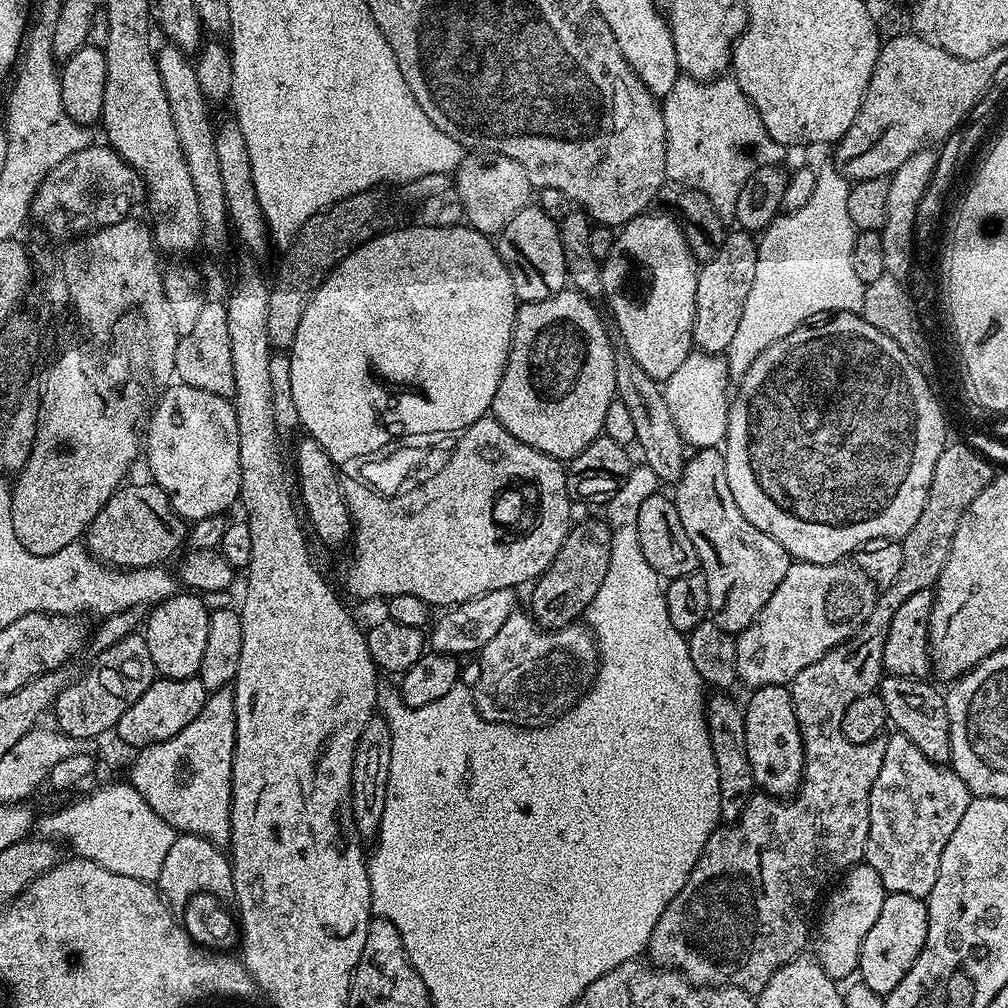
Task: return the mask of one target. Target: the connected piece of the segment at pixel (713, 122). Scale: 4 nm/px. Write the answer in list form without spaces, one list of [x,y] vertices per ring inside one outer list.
[[[681,74],[670,94],[663,97],[662,107],[666,126],[665,177],[673,184],[702,190],[722,218],[735,213],[738,190],[742,190],[746,178],[760,168],[779,165],[786,152],[785,145],[770,138],[756,108],[731,75],[705,82]]]

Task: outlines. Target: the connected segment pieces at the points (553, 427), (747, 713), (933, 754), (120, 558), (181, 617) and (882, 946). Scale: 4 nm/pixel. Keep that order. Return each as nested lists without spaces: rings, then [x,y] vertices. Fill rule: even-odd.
[[[565,290],[545,300],[524,302],[517,307],[514,330],[512,331],[512,349],[508,352],[508,361],[504,367],[502,382],[498,382],[498,390],[494,394],[494,402],[490,409],[494,419],[503,428],[510,430],[510,434],[514,434],[514,438],[518,438],[518,442],[526,442],[526,446],[534,446],[534,450],[552,456],[561,462],[570,461],[578,454],[582,454],[582,450],[586,450],[586,446],[590,446],[590,442],[594,442],[594,438],[601,436],[606,422],[606,410],[609,408],[610,402],[617,399],[614,350],[611,348],[610,338],[607,337],[606,320],[600,317],[599,312],[592,304],[595,303],[589,297],[583,296],[582,293],[575,290]]]
[[[771,684],[755,689],[744,709],[746,758],[750,758],[752,777],[761,793],[777,798],[788,798],[804,779],[804,743],[794,714],[791,691],[785,685]]]
[[[885,675],[878,689],[882,702],[886,702],[888,719],[895,731],[901,732],[926,758],[936,764],[947,765],[952,759],[950,746],[950,718],[948,717],[948,701],[943,691],[939,692],[929,681],[914,676]]]
[[[155,482],[148,484],[125,483],[102,506],[86,533],[88,551],[104,565],[115,566],[121,570],[154,567],[163,565],[180,547],[186,544],[186,522],[170,506],[167,494]]]
[[[177,594],[162,601],[148,612],[146,623],[142,628],[142,635],[146,647],[150,649],[150,658],[154,662],[157,673],[166,680],[185,680],[196,676],[202,666],[202,654],[206,651],[206,634],[210,634],[209,605],[204,605],[199,595]]]
[[[897,892],[887,893],[874,926],[861,944],[858,976],[862,983],[882,997],[892,992],[894,986],[898,986],[898,982],[902,982],[902,978],[906,978],[906,974],[914,966],[926,942],[927,929],[928,906],[921,897]]]

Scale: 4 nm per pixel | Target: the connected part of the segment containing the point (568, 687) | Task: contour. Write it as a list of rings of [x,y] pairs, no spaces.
[[[527,611],[512,612],[510,618],[506,618],[506,626],[502,626],[478,653],[482,674],[474,689],[474,699],[480,717],[499,724],[517,724],[519,728],[540,728],[570,711],[592,687],[600,667],[596,637],[592,635],[591,627],[584,625],[583,628],[582,625],[577,622],[567,628],[549,630],[540,627]]]

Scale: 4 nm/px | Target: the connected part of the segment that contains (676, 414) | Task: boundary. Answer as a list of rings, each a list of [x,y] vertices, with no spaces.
[[[694,350],[664,382],[662,391],[685,445],[695,449],[721,447],[728,434],[730,377],[725,357]]]

